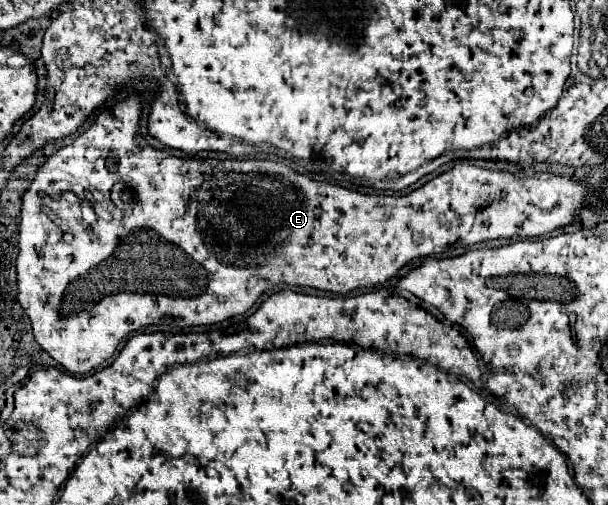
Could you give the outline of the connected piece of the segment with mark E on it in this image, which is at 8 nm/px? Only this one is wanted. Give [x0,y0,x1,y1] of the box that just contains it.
[17,95,587,375]

